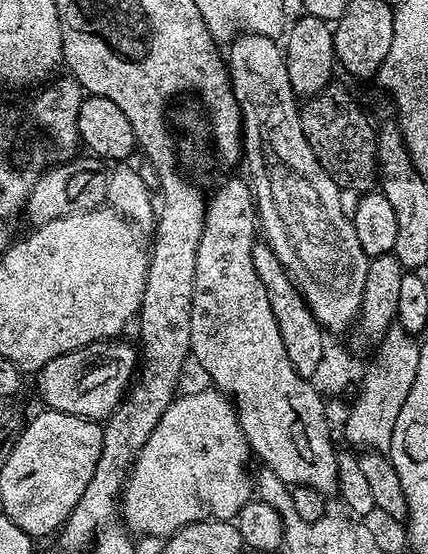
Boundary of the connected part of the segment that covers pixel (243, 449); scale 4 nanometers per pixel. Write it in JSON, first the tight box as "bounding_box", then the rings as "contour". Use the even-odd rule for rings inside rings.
{"bounding_box":[119,386,251,538],"contour":[[[206,386],[202,392],[189,392],[186,396],[184,394],[178,395],[171,402],[171,406],[167,406],[167,410],[163,410],[163,416],[159,418],[159,422],[151,430],[151,436],[143,442],[143,448],[139,450],[139,454],[133,460],[133,467],[129,469],[129,475],[125,478],[125,486],[121,489],[121,499],[119,501],[121,519],[130,533],[136,534],[138,537],[155,535],[162,538],[173,536],[183,526],[191,526],[195,522],[203,522],[204,520],[232,521],[239,514],[239,510],[243,510],[243,506],[251,498],[251,472],[250,476],[248,472],[249,460],[251,461],[249,443],[241,429],[237,410],[233,407],[233,401],[224,391],[212,386]]]}

